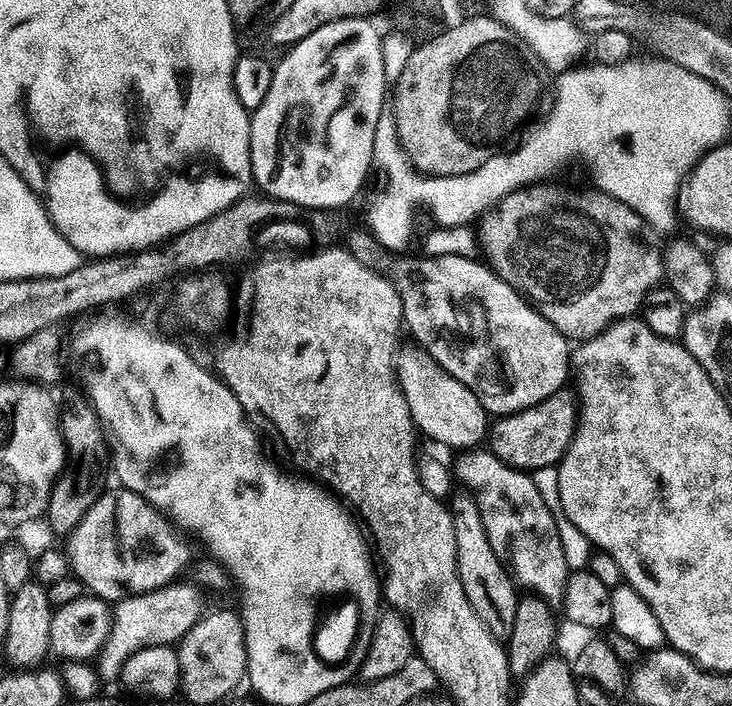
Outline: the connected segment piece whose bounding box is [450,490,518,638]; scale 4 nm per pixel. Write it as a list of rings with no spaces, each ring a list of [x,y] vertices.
[[[467,490],[453,491],[450,497],[450,511],[454,522],[454,546],[456,547],[456,565],[458,578],[462,578],[462,590],[466,590],[466,598],[470,598],[470,606],[474,606],[478,618],[490,626],[496,636],[506,638],[510,630],[514,630],[514,614],[518,614],[518,588],[508,569],[504,567],[498,554],[494,554],[494,546],[490,546],[490,538],[486,538],[486,526],[482,526],[482,514],[478,514],[478,502]]]

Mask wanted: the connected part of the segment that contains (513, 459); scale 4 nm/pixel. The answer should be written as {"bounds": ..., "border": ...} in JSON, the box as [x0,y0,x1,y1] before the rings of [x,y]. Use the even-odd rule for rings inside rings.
{"bounds":[490,390,578,474],"border":[[[568,390],[550,394],[540,404],[516,412],[513,416],[499,417],[490,428],[490,451],[502,462],[512,468],[521,469],[529,474],[539,468],[559,465],[566,454],[578,423],[578,400]]]}

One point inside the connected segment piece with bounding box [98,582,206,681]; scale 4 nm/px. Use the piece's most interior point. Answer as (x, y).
(162, 617)

